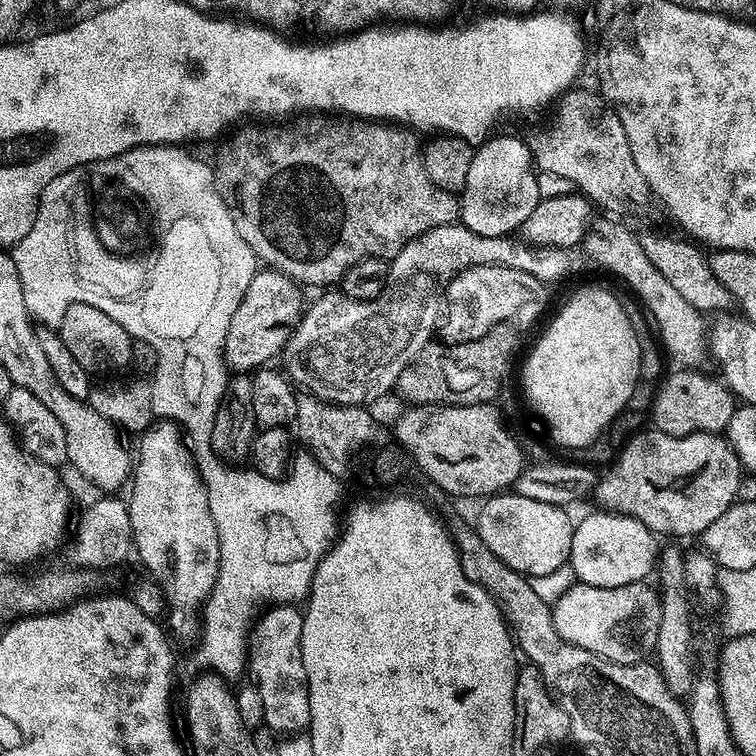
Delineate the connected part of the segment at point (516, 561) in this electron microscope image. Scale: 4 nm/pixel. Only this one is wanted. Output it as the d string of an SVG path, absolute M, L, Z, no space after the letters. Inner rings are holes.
M497 494L483 501L480 513L474 521L474 529L487 546L506 564L526 577L551 574L563 564L568 563L572 545L574 520L567 516L565 509L550 502L534 502L534 498L522 498L515 494Z

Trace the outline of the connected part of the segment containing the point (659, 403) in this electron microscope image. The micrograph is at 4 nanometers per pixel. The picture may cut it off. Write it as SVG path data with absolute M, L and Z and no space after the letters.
M676 370L663 377L660 389L652 400L652 420L655 431L671 436L689 436L699 432L723 433L738 407L737 397L728 391L728 385L716 380L704 370Z

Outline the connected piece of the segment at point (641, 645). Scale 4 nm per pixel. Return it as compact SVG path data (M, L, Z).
M641 582L626 586L590 586L589 584L575 583L551 605L554 630L568 644L578 646L582 650L590 650L590 654L598 654L603 660L615 664L638 664L644 656L653 651L658 638L658 626L662 622L660 609L660 593L651 583Z

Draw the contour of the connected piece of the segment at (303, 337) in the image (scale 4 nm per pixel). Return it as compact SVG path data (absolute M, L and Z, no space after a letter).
M459 222L443 224L415 236L390 261L388 285L381 290L380 296L372 300L352 300L340 290L328 290L325 291L328 292L325 296L318 297L309 308L307 305L303 309L282 353L287 375L297 385L305 384L308 387L305 389L310 390L311 395L330 404L367 405L367 400L376 400L387 392L391 393L398 374L426 345L433 343L438 332L438 321L442 316L442 297L457 272L472 265L498 264L510 266L514 270L526 270L526 274L534 274L534 278L541 280L544 285L553 286L559 280L566 279L576 268L573 253L567 248L535 249L523 243L520 245L512 239L514 238L511 235L474 234L474 230Z

